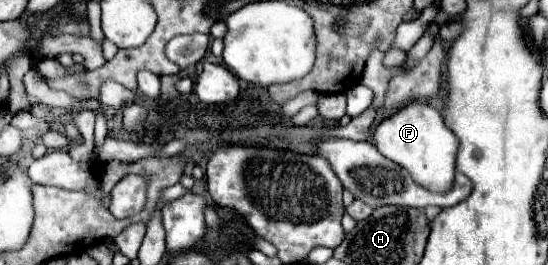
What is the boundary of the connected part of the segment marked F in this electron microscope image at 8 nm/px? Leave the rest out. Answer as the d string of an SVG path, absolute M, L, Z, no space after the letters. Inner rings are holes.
M425 101L407 103L405 107L401 107L397 113L383 119L375 127L373 139L381 155L405 167L413 175L413 179L417 179L421 185L431 187L433 191L445 191L451 187L459 141L445 127L441 113L429 103Z

